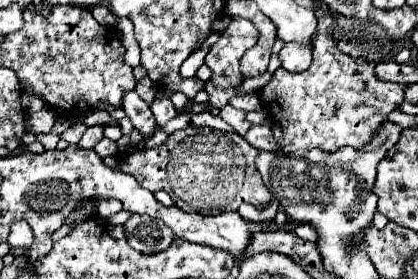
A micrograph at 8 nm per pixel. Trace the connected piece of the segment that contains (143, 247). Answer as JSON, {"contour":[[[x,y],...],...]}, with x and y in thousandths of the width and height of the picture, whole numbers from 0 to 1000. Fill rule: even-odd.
{"contour":[[[318,767],[318,781],[304,789],[299,832],[309,882],[337,910],[390,903],[414,867],[414,832],[404,824],[404,810],[395,810],[380,781],[337,767]],[[323,824],[333,824],[333,853],[323,846]]]}

